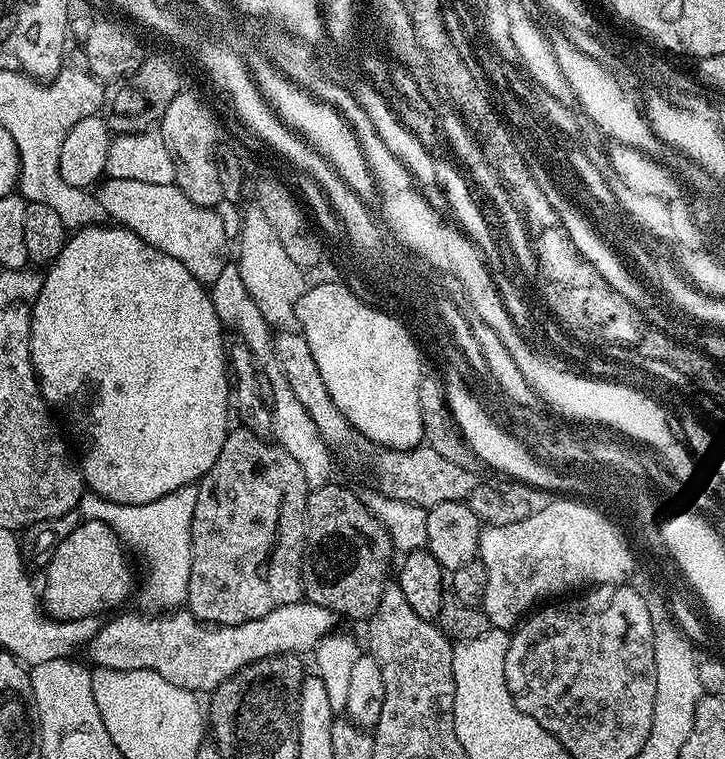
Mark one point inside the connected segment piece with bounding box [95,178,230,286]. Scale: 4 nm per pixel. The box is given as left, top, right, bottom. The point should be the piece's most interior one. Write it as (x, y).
(161, 215)

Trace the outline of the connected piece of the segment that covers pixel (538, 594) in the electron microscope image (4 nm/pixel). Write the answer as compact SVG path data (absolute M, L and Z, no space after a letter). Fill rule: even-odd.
M556 498L546 510L530 513L509 525L487 525L481 531L478 559L486 566L482 607L491 627L515 629L525 613L541 602L583 589L583 584L603 586L627 581L632 572L629 545L617 525L594 524L596 515L588 514L586 507L582 510L577 499ZM558 518L564 518L564 524Z

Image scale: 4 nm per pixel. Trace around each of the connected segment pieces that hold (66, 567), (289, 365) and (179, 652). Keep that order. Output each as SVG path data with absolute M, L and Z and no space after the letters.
M84 520L83 522L77 523L76 528L74 529L74 531L72 531L71 534L69 534L66 538L62 538L62 542L59 544L59 546L53 550L52 555L49 556L48 558L48 563L46 565L46 567L43 569L44 572L44 594L43 594L43 590L42 590L42 608L43 611L45 613L47 613L48 616L52 617L55 620L72 620L72 619L80 619L80 618L86 618L87 616L97 616L99 617L101 614L103 614L102 612L108 612L111 613L113 610L116 609L112 609L111 608L116 608L119 606L119 604L124 604L127 602L128 600L128 595L131 594L132 592L132 568L130 565L128 565L128 556L129 553L126 551L126 545L124 543L122 543L122 541L120 541L120 536L119 534L117 534L113 528L111 528L110 526L106 526L106 522L98 522L97 520Z
M277 331L274 336L274 351L286 382L290 382L290 390L294 390L294 398L298 398L298 402L306 406L310 418L314 418L314 426L318 426L318 434L322 434L335 463L339 467L341 464L354 479L361 480L365 489L427 509L442 502L469 499L478 483L477 477L454 465L449 459L442 458L438 451L425 446L406 450L383 448L381 444L370 442L361 432L354 430L350 422L346 422L338 406L334 406L303 334L299 331Z
M307 602L278 606L278 610L262 614L262 618L234 626L203 624L187 610L144 615L148 616L139 616L136 612L113 615L109 624L103 623L86 645L86 652L93 660L91 663L110 670L155 670L166 678L166 682L174 682L174 686L182 686L187 692L197 694L215 692L222 682L262 658L287 652L311 653L316 643L338 623L335 612Z

